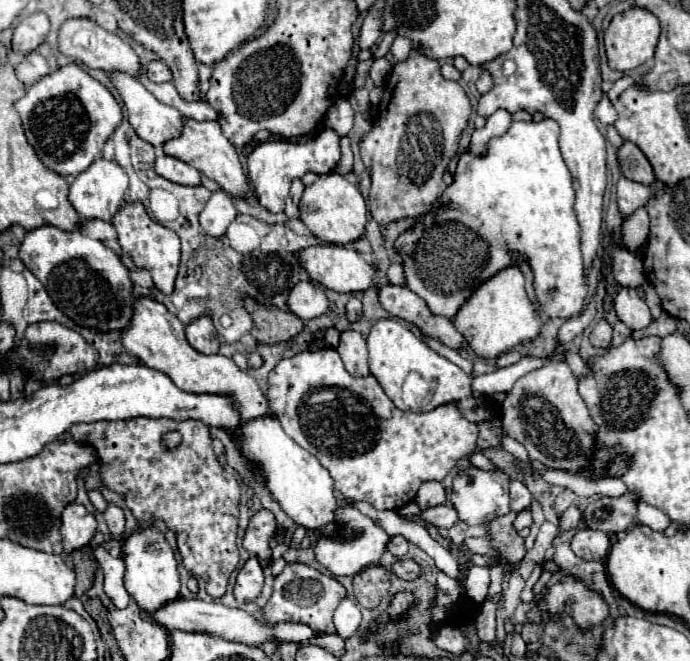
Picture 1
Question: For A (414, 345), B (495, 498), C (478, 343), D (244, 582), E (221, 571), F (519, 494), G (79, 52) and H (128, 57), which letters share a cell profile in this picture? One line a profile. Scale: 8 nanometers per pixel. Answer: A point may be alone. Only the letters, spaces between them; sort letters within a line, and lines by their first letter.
A
B
C
D
E
F
G H

